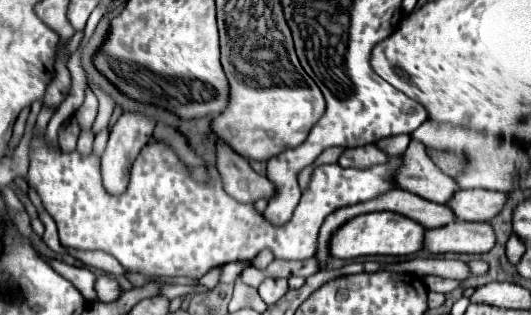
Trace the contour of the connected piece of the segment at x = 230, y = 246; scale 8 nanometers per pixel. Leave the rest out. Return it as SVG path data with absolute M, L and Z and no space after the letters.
M33 136L31 140L31 164L29 164L29 184L39 192L45 210L57 222L59 240L63 246L81 248L81 250L103 250L119 260L119 264L127 270L127 278L133 286L143 286L151 282L151 278L173 278L173 276L187 276L187 278L201 278L209 268L223 266L229 262L249 262L253 260L263 248L269 248L275 258L291 258L291 260L305 260L315 254L317 248L317 234L327 214L337 208L365 202L377 198L379 194L393 188L391 180L395 170L401 166L401 156L389 158L387 164L371 166L367 170L357 168L341 168L339 164L325 164L315 168L309 188L303 192L299 206L295 208L293 218L285 226L269 226L269 222L259 214L253 204L241 204L233 200L221 186L221 178L217 170L209 170L211 182L207 186L197 184L187 168L179 162L175 152L161 142L147 144L141 154L137 156L131 168L131 180L127 190L121 196L105 194L101 184L101 166L95 154L81 158L79 152L65 154L63 150L49 150L45 138L39 140Z

